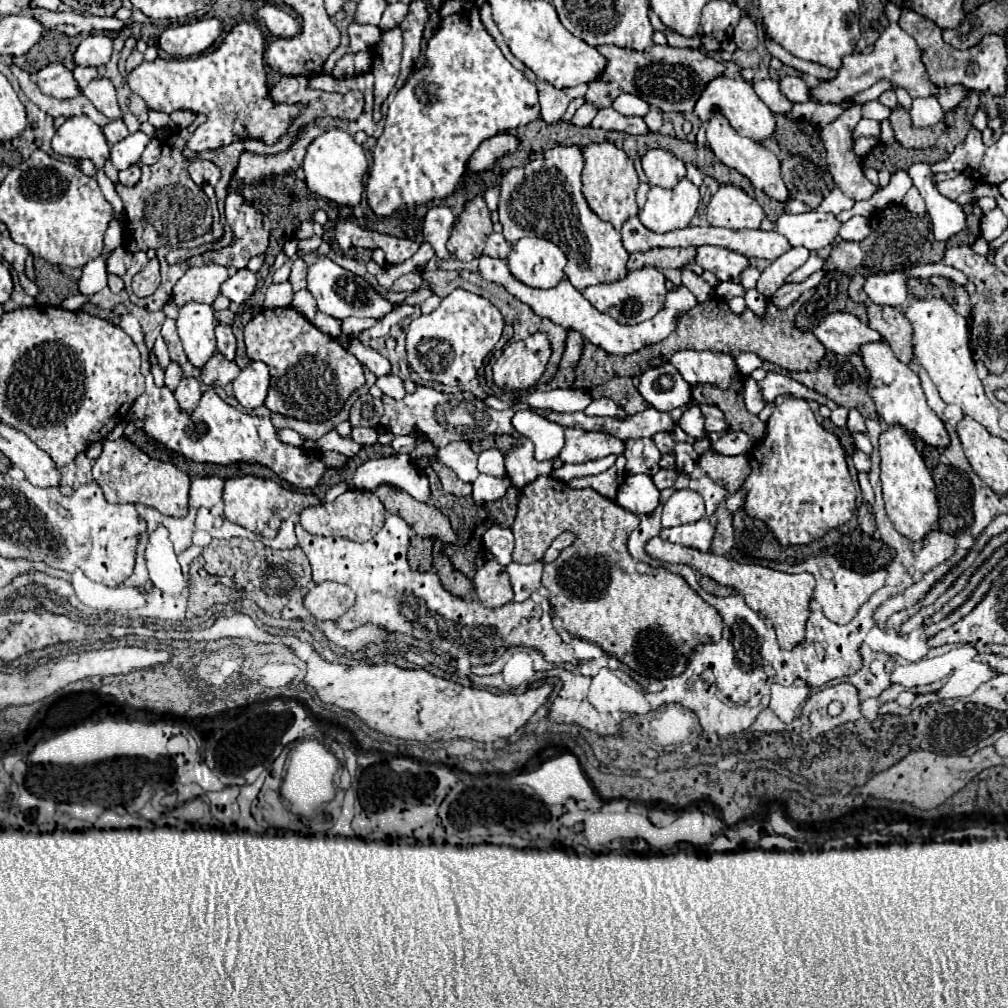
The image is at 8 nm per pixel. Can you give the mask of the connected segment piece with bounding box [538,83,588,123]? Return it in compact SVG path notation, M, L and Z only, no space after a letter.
M576 85L576 87L566 87L566 89L556 89L556 87L538 87L540 93L540 107L542 107L542 119L552 123L562 119L566 113L566 107L572 99L582 97L586 93L588 85Z

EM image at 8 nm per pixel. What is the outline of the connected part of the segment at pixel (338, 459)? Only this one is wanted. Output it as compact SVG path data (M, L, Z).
M330 451L330 453L322 453L322 457L324 457L324 465L330 467L330 469L340 467L340 465L344 465L344 463L348 461L348 457L344 457L344 455L340 455L340 453L334 453L334 451Z

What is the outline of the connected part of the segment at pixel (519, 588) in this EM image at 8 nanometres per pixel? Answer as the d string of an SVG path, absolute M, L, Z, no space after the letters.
M512 561L506 565L506 573L510 575L510 583L514 589L514 601L524 601L530 597L540 587L540 577L542 577L542 561L534 563L516 563Z

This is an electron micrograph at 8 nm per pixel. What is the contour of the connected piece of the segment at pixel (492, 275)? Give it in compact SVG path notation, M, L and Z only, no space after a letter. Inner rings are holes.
M486 255L480 257L480 273L482 273L482 277L484 277L486 281L492 281L492 283L498 283L498 285L506 287L508 293L512 293L514 297L518 297L522 303L530 305L536 315L546 317L546 319L550 319L550 321L554 321L556 325L562 325L562 327L566 327L566 329L578 331L584 339L588 339L588 341L594 343L596 347L602 347L604 351L614 353L614 355L620 355L620 353L624 353L624 355L626 355L626 353L634 353L636 349L640 349L640 347L644 347L644 345L650 345L650 343L656 343L656 341L666 339L666 337L674 331L678 319L698 303L698 301L694 299L694 295L692 295L684 285L678 285L674 291L668 291L668 293L666 293L666 303L664 303L664 307L658 311L658 315L654 315L650 321L644 321L644 323L640 323L640 325L628 327L628 325L620 325L616 319L608 317L606 313L600 313L598 309L594 309L594 307L582 297L582 293L580 293L568 279L560 281L560 285L556 285L556 287L552 287L552 289L532 289L532 287L528 287L528 285L516 281L516 279L508 273L508 267L506 267L506 263L504 263L502 259L492 259L492 257L486 257Z

